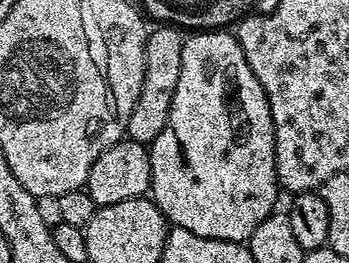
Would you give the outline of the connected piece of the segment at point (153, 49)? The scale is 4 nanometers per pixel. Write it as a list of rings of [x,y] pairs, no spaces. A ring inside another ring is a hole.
[[[156,25],[149,30],[146,41],[146,69],[142,93],[138,93],[138,101],[134,105],[134,113],[130,113],[128,122],[127,138],[136,143],[150,145],[166,129],[166,117],[170,117],[170,105],[174,101],[174,89],[178,89],[178,77],[182,74],[182,49],[184,48],[185,36],[177,28],[171,25]]]

